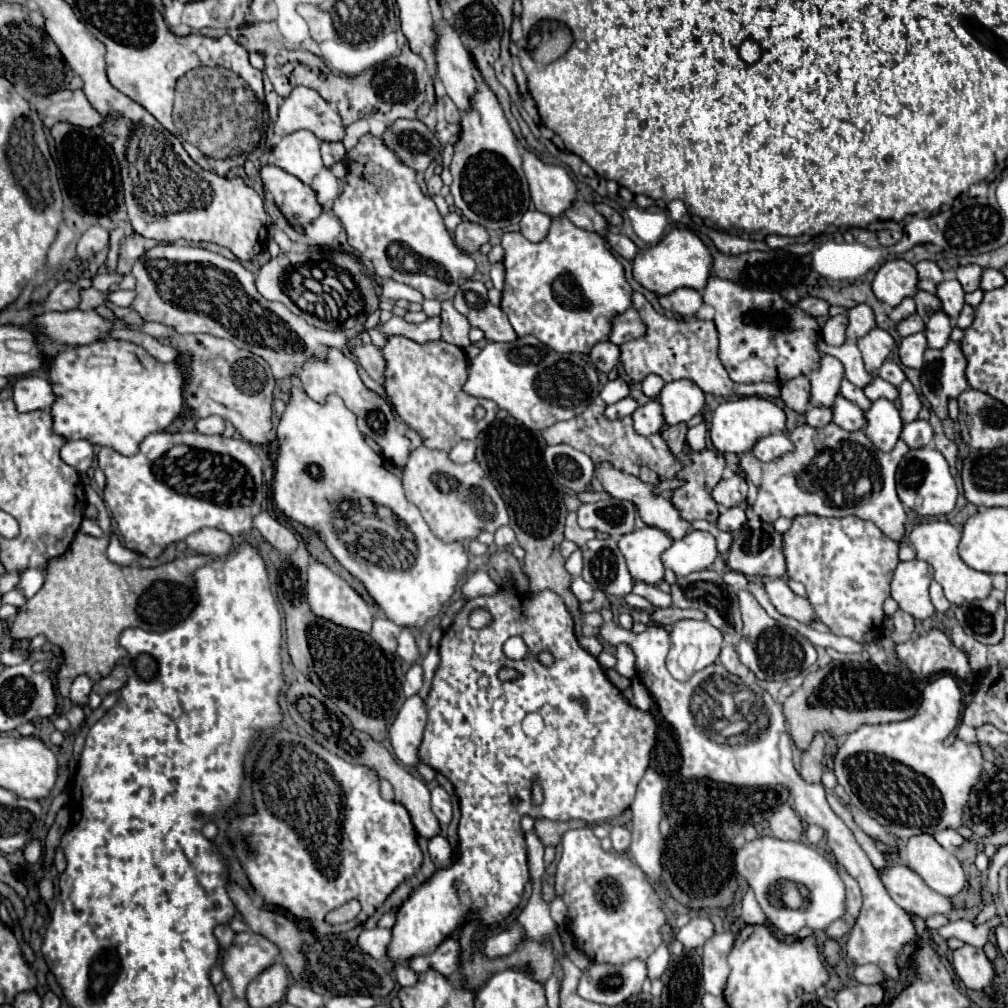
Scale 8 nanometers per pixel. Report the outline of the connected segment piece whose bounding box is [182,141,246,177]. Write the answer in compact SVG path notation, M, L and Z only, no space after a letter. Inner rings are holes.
M184 141L182 145L184 145L186 153L192 157L192 161L196 161L204 171L214 171L214 173L218 173L220 177L226 177L231 170L242 167L246 161L246 156L244 155L238 156L236 160L208 159L208 157L204 157L204 155L200 153L198 147L194 147L194 145L186 143L186 141Z

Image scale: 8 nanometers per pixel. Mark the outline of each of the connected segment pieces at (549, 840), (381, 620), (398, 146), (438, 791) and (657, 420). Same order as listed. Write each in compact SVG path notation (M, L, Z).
M538 819L534 831L536 831L536 835L540 837L540 841L544 845L554 845L556 847L560 843L562 835L568 829L574 829L574 827L578 827L578 825L574 825L574 823L560 823L560 821L548 821L548 819Z
M376 617L372 623L372 639L386 651L386 653L396 653L396 639L400 635L402 627L398 627L394 621L386 617Z
M396 119L380 139L416 173L424 173L430 163L440 163L442 145L420 119Z
M435 785L431 789L431 809L442 825L450 825L452 803L450 803L450 795L440 785Z
M650 401L644 407L638 407L632 419L634 419L636 433L640 435L654 435L654 433L660 433L664 427L662 407L658 401Z

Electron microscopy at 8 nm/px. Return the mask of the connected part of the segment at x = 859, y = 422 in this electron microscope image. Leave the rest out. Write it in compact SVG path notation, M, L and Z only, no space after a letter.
M838 395L834 401L834 423L846 431L860 431L866 427L868 421L866 421L864 411L858 405Z

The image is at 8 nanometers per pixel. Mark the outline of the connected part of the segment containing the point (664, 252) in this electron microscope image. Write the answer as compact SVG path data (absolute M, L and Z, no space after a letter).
M672 229L660 243L640 249L632 267L634 279L656 295L670 295L680 287L702 291L712 273L712 253L690 229Z

